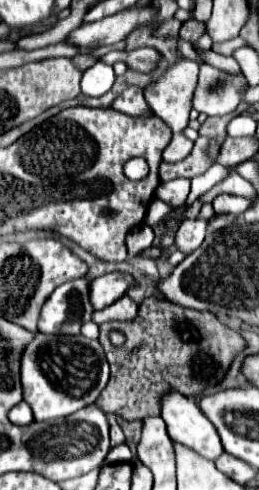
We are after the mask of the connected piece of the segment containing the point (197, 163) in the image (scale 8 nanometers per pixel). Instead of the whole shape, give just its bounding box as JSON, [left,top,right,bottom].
[161,136,211,182]

